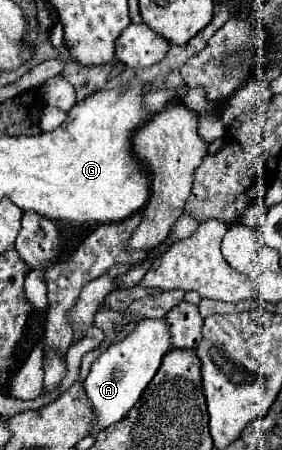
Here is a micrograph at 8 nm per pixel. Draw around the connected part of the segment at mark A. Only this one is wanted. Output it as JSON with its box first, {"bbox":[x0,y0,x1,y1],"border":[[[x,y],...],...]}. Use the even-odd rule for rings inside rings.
{"bbox":[85,319,171,431],"border":[[[143,319],[135,323],[135,329],[119,343],[113,343],[107,351],[103,351],[85,379],[85,393],[89,401],[89,409],[93,413],[91,431],[103,431],[109,425],[121,421],[127,411],[139,401],[141,393],[157,373],[163,355],[171,349],[169,333],[165,319]]]}

